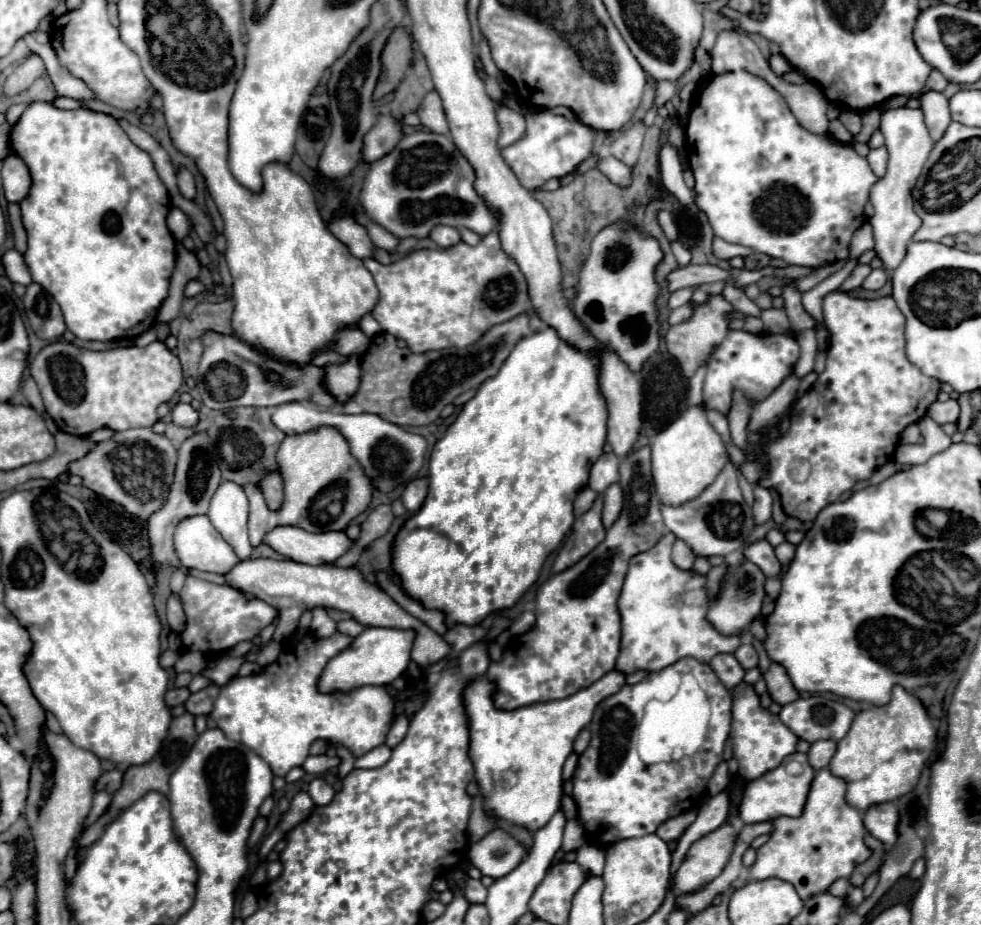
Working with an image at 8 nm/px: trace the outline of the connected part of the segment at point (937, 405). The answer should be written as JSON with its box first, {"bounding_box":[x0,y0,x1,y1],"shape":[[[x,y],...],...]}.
{"bounding_box":[927,397,959,425],"shape":[[[951,397],[949,401],[945,401],[945,403],[935,401],[935,403],[929,407],[927,415],[929,415],[935,423],[939,423],[939,425],[943,425],[943,423],[957,423],[959,405],[957,405],[957,401],[955,401],[953,397]]]}

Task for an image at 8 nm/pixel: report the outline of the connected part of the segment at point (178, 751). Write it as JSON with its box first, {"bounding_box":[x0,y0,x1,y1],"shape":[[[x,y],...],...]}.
{"bounding_box":[75,713,197,863],"shape":[[[185,713],[185,715],[181,715],[181,717],[175,717],[175,719],[171,721],[171,725],[169,725],[167,739],[163,741],[159,753],[157,753],[151,761],[147,761],[147,763],[143,763],[143,765],[131,765],[131,767],[127,767],[127,771],[123,773],[121,789],[115,791],[113,801],[111,801],[111,805],[107,807],[107,811],[105,811],[93,825],[89,825],[89,827],[85,829],[85,833],[83,833],[83,837],[79,839],[77,853],[75,853],[77,863],[79,863],[79,853],[83,853],[83,849],[87,849],[87,845],[91,845],[91,841],[97,841],[97,839],[99,839],[99,833],[103,833],[103,825],[107,825],[107,817],[115,817],[115,813],[119,813],[119,809],[127,809],[127,805],[133,805],[133,803],[135,803],[139,797],[143,797],[147,791],[157,791],[157,793],[163,793],[163,795],[169,793],[169,777],[171,777],[171,773],[181,765],[181,761],[187,757],[187,753],[191,751],[191,745],[193,745],[195,739],[197,739],[193,721],[195,721],[195,717],[189,715],[189,713]]]}

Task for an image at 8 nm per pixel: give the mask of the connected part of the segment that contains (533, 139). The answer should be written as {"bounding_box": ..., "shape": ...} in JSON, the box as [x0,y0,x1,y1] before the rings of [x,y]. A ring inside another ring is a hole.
{"bounding_box":[503,109,595,191],"shape":[[[531,109],[527,113],[527,133],[517,143],[503,149],[503,159],[513,169],[517,179],[529,191],[543,187],[553,177],[563,177],[571,173],[579,163],[583,163],[593,153],[595,131],[579,121],[567,121],[561,115],[553,115],[549,109]]]}

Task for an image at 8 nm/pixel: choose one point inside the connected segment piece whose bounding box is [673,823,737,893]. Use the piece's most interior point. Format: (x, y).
(706, 858)

